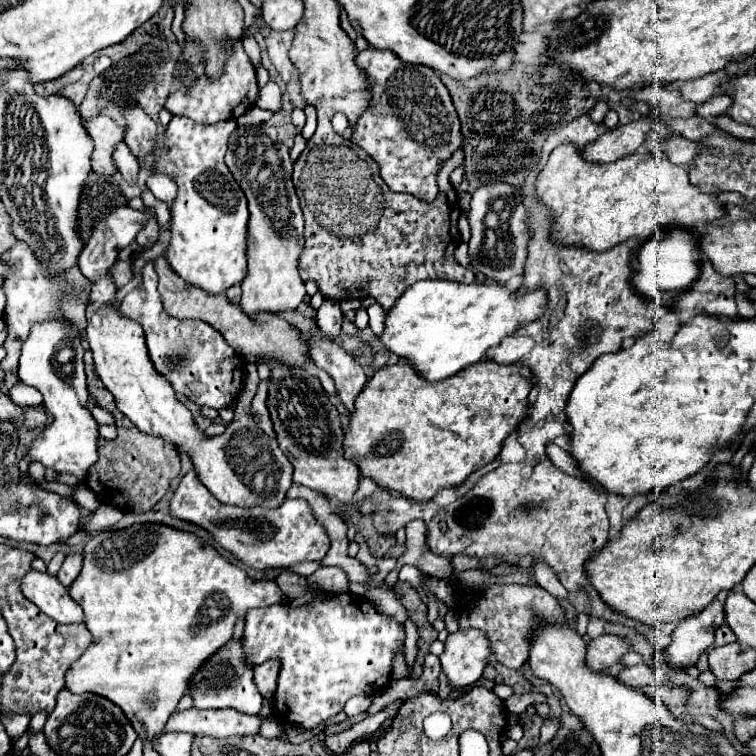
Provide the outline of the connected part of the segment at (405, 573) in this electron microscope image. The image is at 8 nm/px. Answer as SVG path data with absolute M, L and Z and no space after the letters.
M403 565L401 571L399 571L399 579L401 579L401 581L409 581L409 583L413 583L419 591L423 591L423 589L419 587L419 575L421 575L421 573L419 573L419 569L417 569L415 565Z

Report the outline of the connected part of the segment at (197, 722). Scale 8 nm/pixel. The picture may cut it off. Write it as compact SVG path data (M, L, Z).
M187 709L187 711L181 711L181 713L175 713L169 717L165 729L161 733L155 735L155 738L163 733L171 733L171 731L187 731L187 733L193 733L193 735L209 735L209 737L233 737L233 735L259 735L259 729L261 729L261 717L259 715L247 715L247 713L241 713L241 711L233 711L233 709L205 709L205 711L199 711L199 709Z

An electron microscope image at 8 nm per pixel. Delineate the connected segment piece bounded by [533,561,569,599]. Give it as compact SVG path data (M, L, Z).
M535 561L533 567L535 567L535 581L537 581L543 589L547 589L555 599L567 599L569 591L561 585L559 577L551 571L549 565L545 565L545 563L541 563L541 561Z

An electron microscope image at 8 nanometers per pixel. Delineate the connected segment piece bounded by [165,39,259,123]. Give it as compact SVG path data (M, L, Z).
M189 39L189 43L187 43L185 61L193 67L193 71L197 75L197 83L195 83L193 89L175 91L175 93L171 93L167 97L165 109L171 115L189 117L195 123L219 123L219 121L227 121L227 119L239 119L243 113L247 113L251 107L255 107L259 85L257 85L257 77L255 77L255 67L253 67L251 59L247 57L247 53L243 51L243 45L241 43L237 43L233 47L233 53L231 53L231 57L227 61L225 73L217 81L209 81L205 77L203 65L201 65L201 47L197 47L193 43L193 39Z

